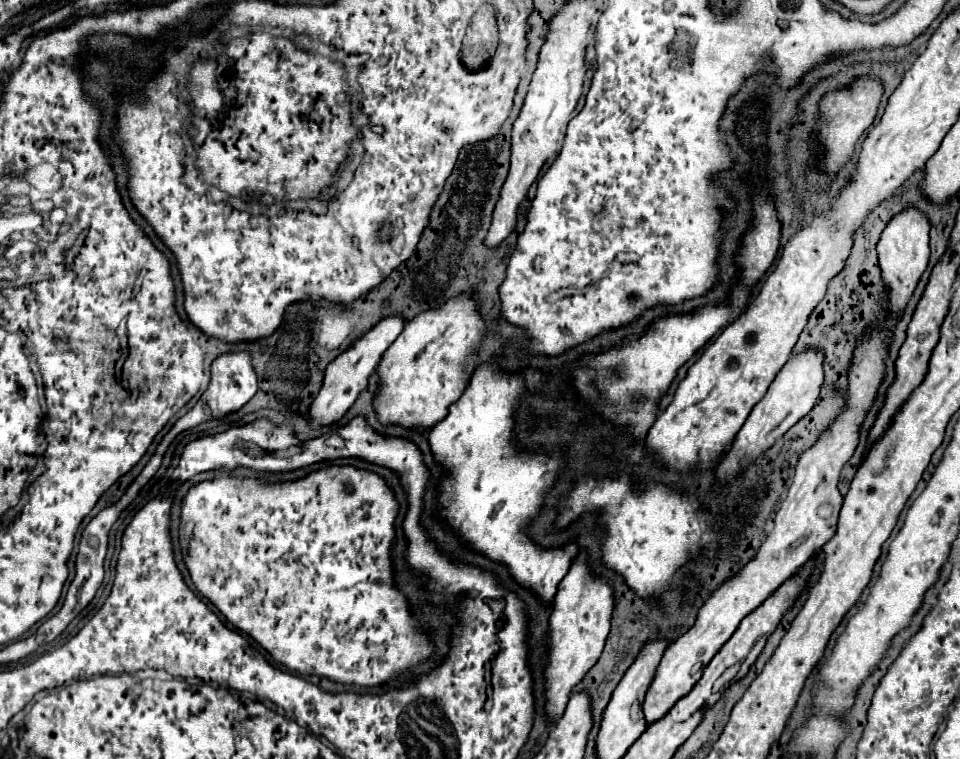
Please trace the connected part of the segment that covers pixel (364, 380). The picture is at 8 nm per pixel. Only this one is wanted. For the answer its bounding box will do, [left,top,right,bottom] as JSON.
[310,314,406,424]

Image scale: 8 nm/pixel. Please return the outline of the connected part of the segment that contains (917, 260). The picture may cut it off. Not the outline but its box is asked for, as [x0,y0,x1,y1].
[876,206,930,316]

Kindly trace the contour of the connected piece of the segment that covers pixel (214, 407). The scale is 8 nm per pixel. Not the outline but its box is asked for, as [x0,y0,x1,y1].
[184,350,258,428]

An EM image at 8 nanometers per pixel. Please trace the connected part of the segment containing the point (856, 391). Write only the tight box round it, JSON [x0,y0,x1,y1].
[644,328,890,722]

